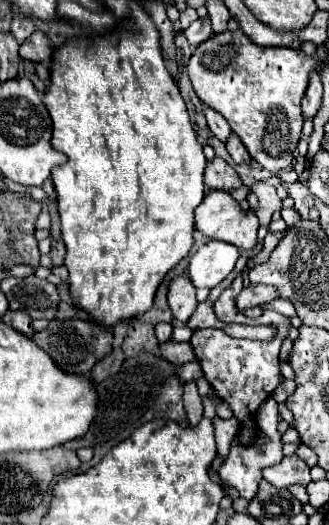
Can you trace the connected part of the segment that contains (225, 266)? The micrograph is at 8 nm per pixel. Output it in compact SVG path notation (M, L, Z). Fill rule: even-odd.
M210 240L190 258L188 276L196 288L212 290L234 270L238 256L240 254L236 246L220 240Z

